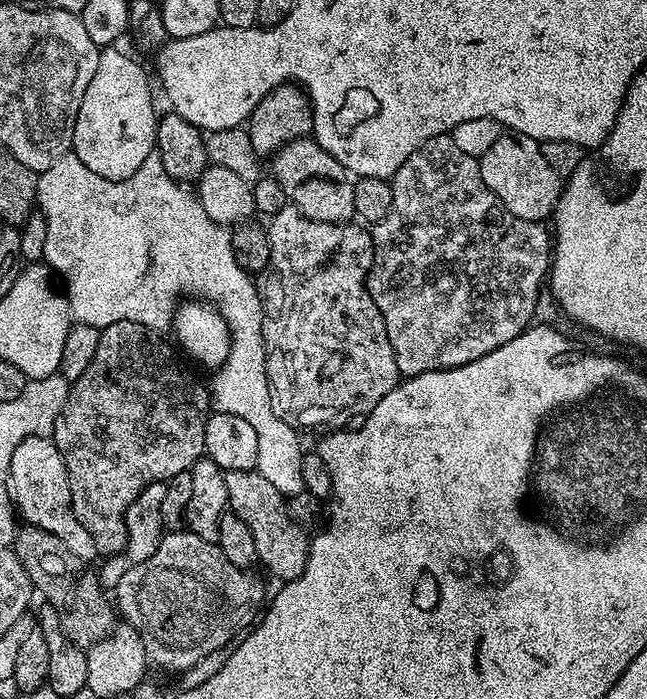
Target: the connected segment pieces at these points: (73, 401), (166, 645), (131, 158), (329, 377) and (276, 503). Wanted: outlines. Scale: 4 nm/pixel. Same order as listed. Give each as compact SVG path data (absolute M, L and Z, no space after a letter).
M114 322L110 326L106 326L98 338L98 350L94 350L94 362L90 362L90 366L86 366L86 374L82 374L82 378L78 378L69 387L66 402L58 414L56 425L52 428L50 439L52 443L58 446L62 458L66 462L66 470L70 478L72 509L78 518L78 522L82 522L82 526L86 526L86 534L90 534L90 538L94 538L97 553L104 558L117 556L126 546L128 531L126 530L124 515L128 507L134 502L134 498L138 498L138 494L142 494L142 490L146 490L154 482L159 480L167 482L174 474L189 471L193 462L205 455L206 422L210 415L209 389L206 387L205 381L203 384L194 373L187 372L184 369L183 362L176 357L177 349L171 343L168 345L163 340L164 338L161 333L154 331L153 328L147 328L138 322Z
M187 530L168 532L146 562L138 562L138 566L122 574L122 582L114 590L114 604L119 615L140 633L149 661L155 667L157 664L181 674L206 654L227 649L261 615L266 596L264 600L264 584L254 573L231 564L217 543L206 542Z
M109 46L101 51L98 58L98 66L94 69L94 78L90 78L90 86L86 86L86 94L82 94L82 106L78 106L78 118L74 122L74 134L72 135L72 147L70 151L78 158L78 162L82 162L82 166L86 166L86 170L94 170L94 174L98 174L107 180L125 180L130 178L130 174L134 174L134 170L138 170L138 166L142 166L142 162L146 162L148 156L153 155L156 147L156 122L158 119L158 111L152 105L152 88L148 85L148 76L144 73L144 68L132 56L127 56L124 52L119 52L119 47Z
M294 206L278 210L278 214L274 214L270 218L269 224L272 225L267 225L266 231L270 246L270 262L267 266L266 277L268 276L268 284L272 287L272 297L269 300L267 297L266 303L263 305L264 321L260 327L260 333L264 339L264 361L268 371L272 412L278 414L278 418L282 418L282 422L293 425L300 430L305 430L304 428L343 429L347 425L344 424L347 420L352 420L355 416L363 418L372 412L374 406L378 406L378 402L382 402L382 398L386 398L386 394L390 394L390 390L394 390L402 379L396 355L390 346L390 338L386 334L386 326L382 322L382 314L378 310L378 306L374 306L374 298L370 298L368 293L366 281L372 265L371 231L356 222L331 224L321 220L311 220L303 216Z
M230 470L225 472L226 494L231 512L238 514L254 534L254 550L256 559L272 576L277 576L280 582L298 578L306 570L306 558L310 536L301 525L293 520L288 513L288 500L278 490L274 490L271 482L262 478L259 470Z

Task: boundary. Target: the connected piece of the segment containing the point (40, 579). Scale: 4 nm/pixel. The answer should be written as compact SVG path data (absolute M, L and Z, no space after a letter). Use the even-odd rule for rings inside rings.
M24 526L17 531L14 551L26 566L26 574L32 580L33 589L44 595L43 599L58 614L58 622L79 648L89 649L92 645L105 640L112 629L117 627L118 616L114 611L113 601L100 582L100 577L92 572L89 565L78 554L70 554L54 534L46 534L46 530ZM108 595L108 596L107 596ZM113 612L113 613L112 613Z

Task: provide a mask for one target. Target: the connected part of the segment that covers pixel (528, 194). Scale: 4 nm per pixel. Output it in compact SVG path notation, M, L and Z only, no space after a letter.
M505 131L486 150L486 154L478 157L482 170L482 182L518 218L547 221L555 213L556 202L562 191L562 177L554 174L554 169L542 158L541 141L530 138L526 134Z

